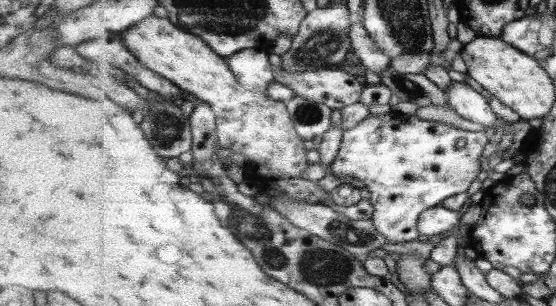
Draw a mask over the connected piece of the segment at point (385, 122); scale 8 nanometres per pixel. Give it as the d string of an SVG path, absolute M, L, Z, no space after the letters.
M391 110L384 115L370 115L358 127L345 131L341 153L332 163L332 173L342 180L348 175L363 181L372 193L370 200L375 207L372 220L376 229L386 235L391 244L408 243L422 235L419 219L424 212L443 205L450 197L470 191L474 181L484 171L482 157L488 143L490 137L483 131L464 131L446 123L424 121L415 114L404 115Z

